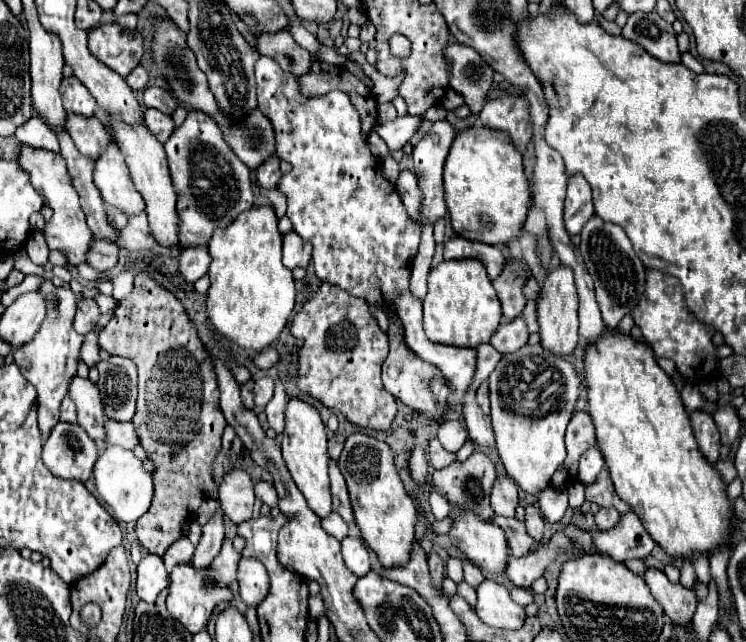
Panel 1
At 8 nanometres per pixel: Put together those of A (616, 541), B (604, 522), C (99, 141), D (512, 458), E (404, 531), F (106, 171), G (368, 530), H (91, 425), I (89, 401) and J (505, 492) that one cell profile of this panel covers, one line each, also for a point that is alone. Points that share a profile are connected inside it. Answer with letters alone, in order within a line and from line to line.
A
B
C
D
E G
F
H I
J

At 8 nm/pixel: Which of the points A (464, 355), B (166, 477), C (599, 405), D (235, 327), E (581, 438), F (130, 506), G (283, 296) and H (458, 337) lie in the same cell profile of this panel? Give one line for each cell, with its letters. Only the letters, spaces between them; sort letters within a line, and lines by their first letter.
A
B
C
D G
E
F
H

